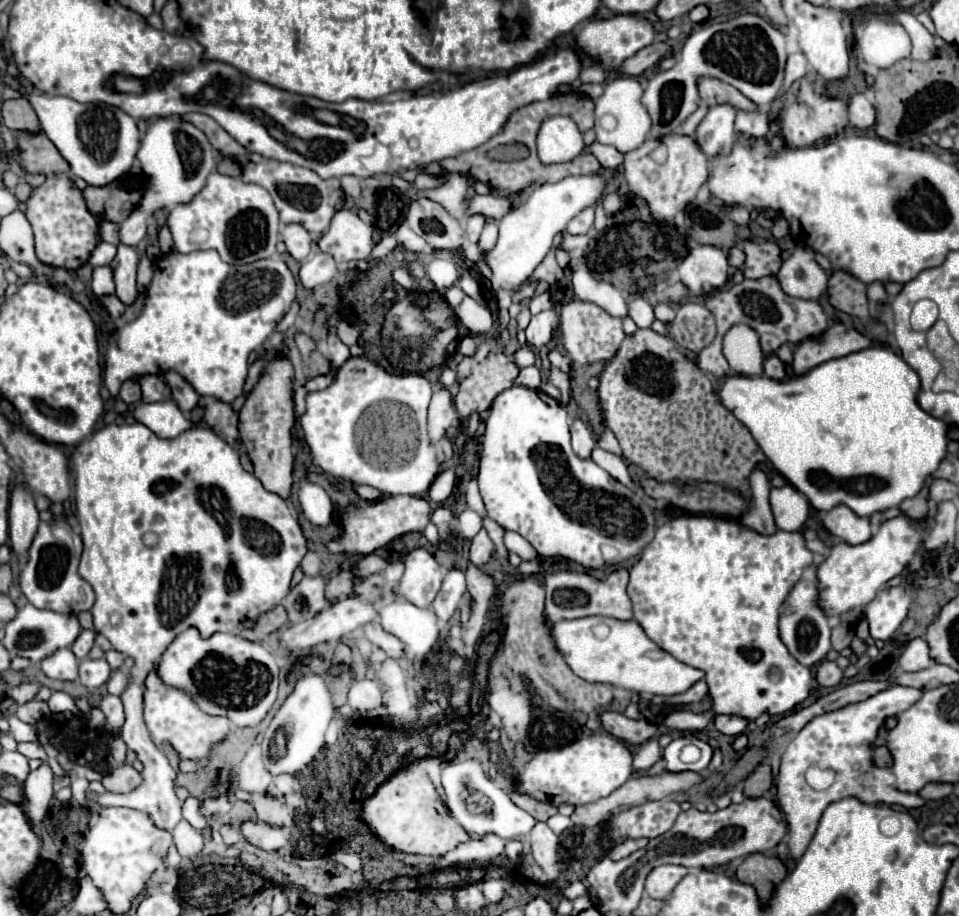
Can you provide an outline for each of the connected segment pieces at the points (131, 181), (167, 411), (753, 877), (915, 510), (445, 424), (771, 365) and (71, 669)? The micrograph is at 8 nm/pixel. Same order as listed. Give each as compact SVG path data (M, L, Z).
M133 167L129 173L105 187L87 187L83 191L83 199L93 215L103 215L107 221L121 223L139 203L143 187L145 177L139 167Z
M173 399L159 401L159 403L139 403L135 407L135 419L143 425L147 425L155 435L163 439L177 437L179 433L187 431L193 423L181 409L177 409L177 403Z
M751 853L739 867L737 867L737 879L741 883L753 885L757 895L761 899L769 899L775 885L781 883L787 875L787 869L783 861L775 855L763 855L763 853Z
M925 485L923 491L921 491L917 497L901 503L901 511L903 511L909 519L913 519L913 521L927 517L927 511L929 511L929 509L927 509L927 493L929 493L929 491L927 491L927 485Z
M439 387L433 393L429 405L429 437L431 441L439 441L447 429L451 429L457 421L457 409L453 409L453 397L445 387Z
M775 353L765 357L765 375L771 379L785 379L785 375L787 375L783 361Z
M57 649L57 653L51 653L49 657L41 659L41 669L51 679L73 681L77 679L77 667L79 661L71 649Z

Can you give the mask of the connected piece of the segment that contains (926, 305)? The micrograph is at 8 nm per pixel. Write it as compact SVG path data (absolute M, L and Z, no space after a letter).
M921 299L913 305L913 313L911 313L911 329L913 331L929 331L935 321L939 319L939 313L937 313L937 305L933 305L933 301L929 299Z

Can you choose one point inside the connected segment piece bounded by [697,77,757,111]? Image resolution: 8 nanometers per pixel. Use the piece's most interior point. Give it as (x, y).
(713, 92)

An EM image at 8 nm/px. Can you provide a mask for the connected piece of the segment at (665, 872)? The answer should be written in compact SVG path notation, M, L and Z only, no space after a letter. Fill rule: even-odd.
M659 865L649 873L645 881L645 891L653 899L665 899L687 873L689 869L683 865Z

